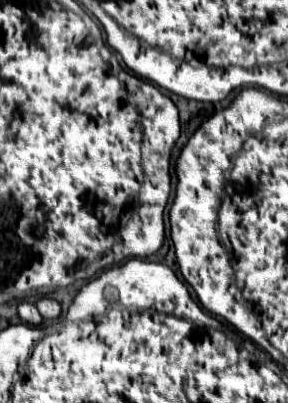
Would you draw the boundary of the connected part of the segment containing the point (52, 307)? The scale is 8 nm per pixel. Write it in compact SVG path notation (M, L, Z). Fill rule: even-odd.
M41 298L41 300L37 302L37 308L39 308L39 312L41 312L41 316L43 316L45 320L55 320L55 318L59 318L59 314L61 314L59 302L55 302L55 300L51 300L51 298Z

